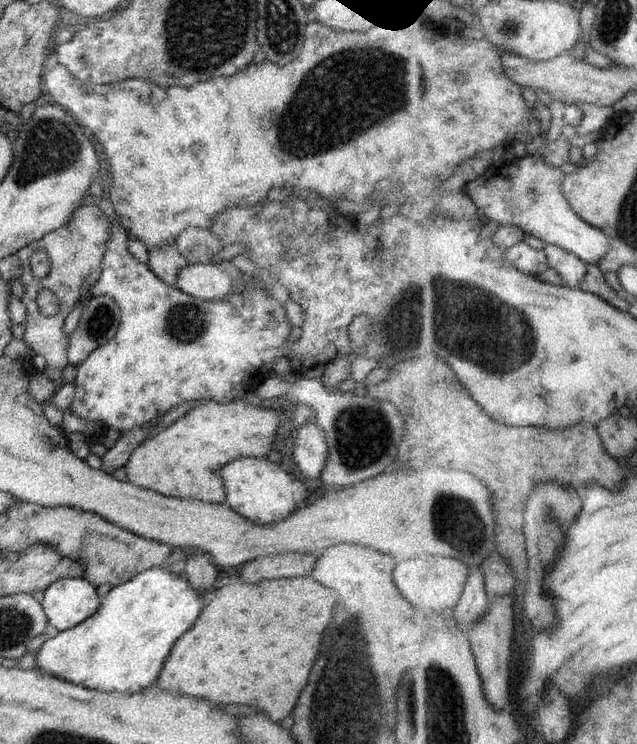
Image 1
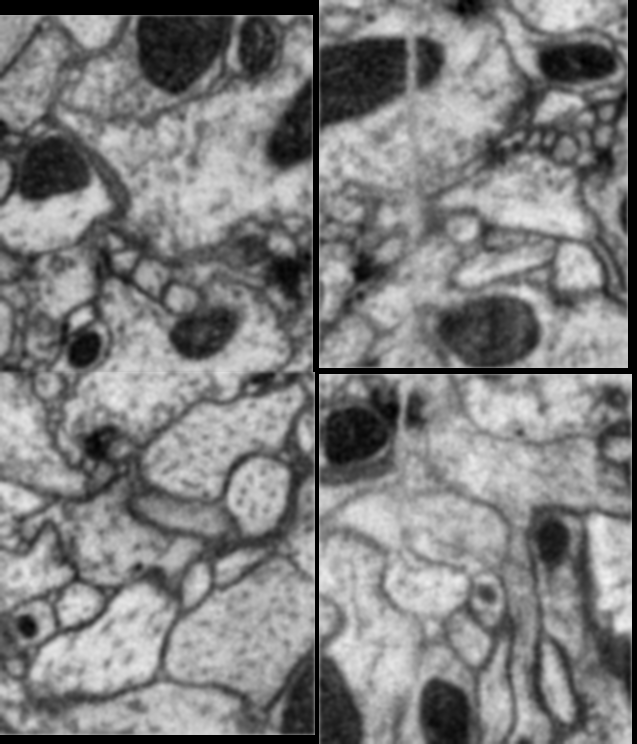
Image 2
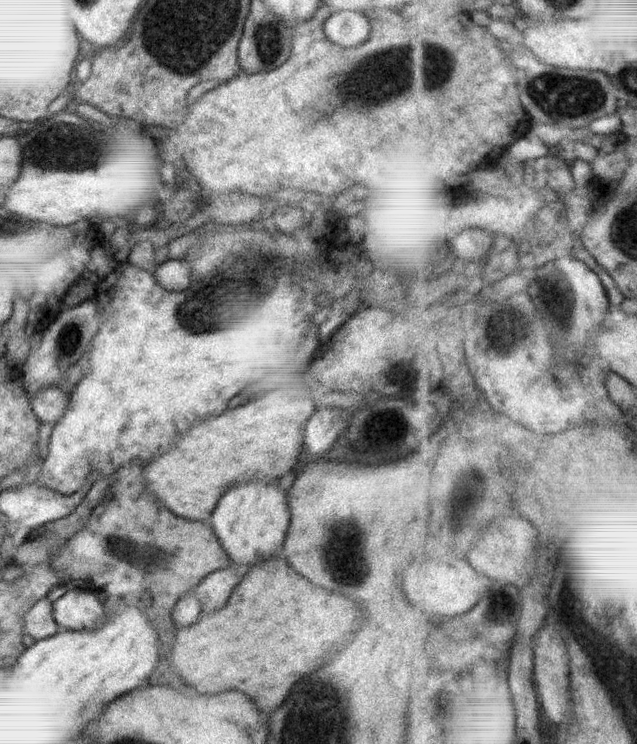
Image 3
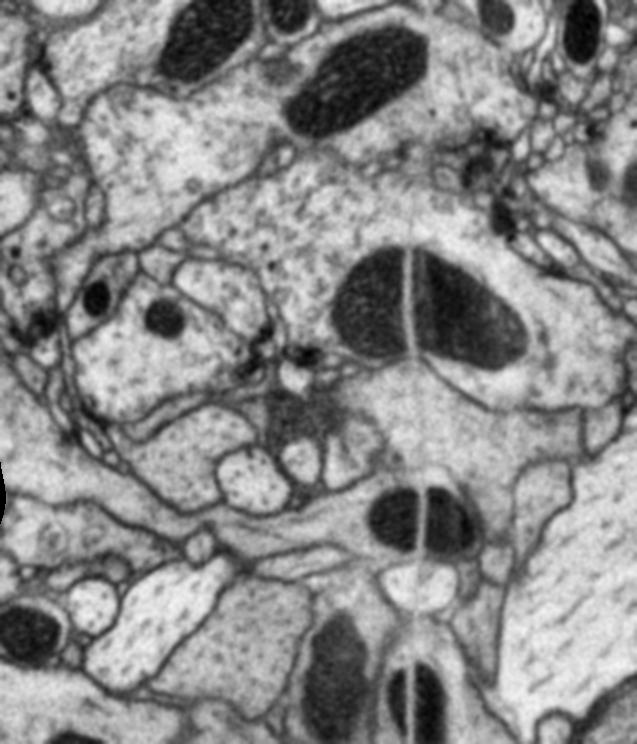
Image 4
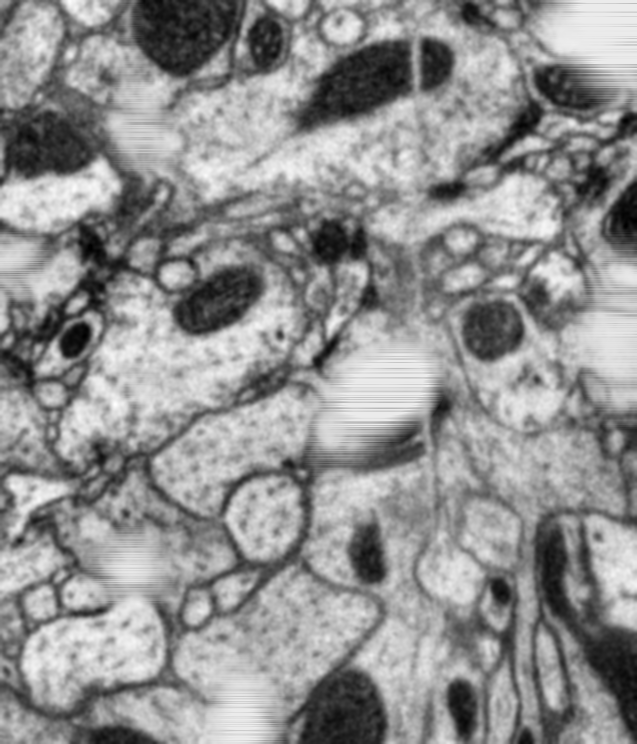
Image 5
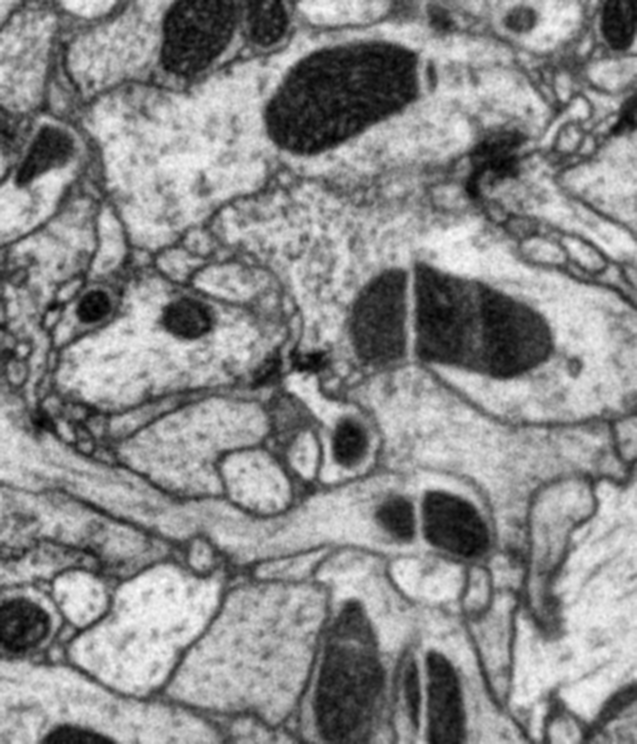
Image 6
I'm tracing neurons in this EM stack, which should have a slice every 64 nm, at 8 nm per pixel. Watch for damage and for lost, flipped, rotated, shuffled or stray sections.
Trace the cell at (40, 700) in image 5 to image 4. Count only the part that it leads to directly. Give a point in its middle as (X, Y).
(155, 615)

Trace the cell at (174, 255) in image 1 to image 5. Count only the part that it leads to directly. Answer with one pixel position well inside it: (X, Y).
(146, 253)

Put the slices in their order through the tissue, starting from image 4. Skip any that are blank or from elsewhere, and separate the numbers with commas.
4, 6, 1, 2, 5, 3

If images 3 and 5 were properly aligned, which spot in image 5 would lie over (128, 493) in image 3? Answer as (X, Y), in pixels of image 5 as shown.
(137, 481)

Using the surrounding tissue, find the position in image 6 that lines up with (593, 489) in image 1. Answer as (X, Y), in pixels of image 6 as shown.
(609, 493)

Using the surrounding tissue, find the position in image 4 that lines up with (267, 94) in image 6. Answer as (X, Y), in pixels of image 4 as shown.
(283, 87)

